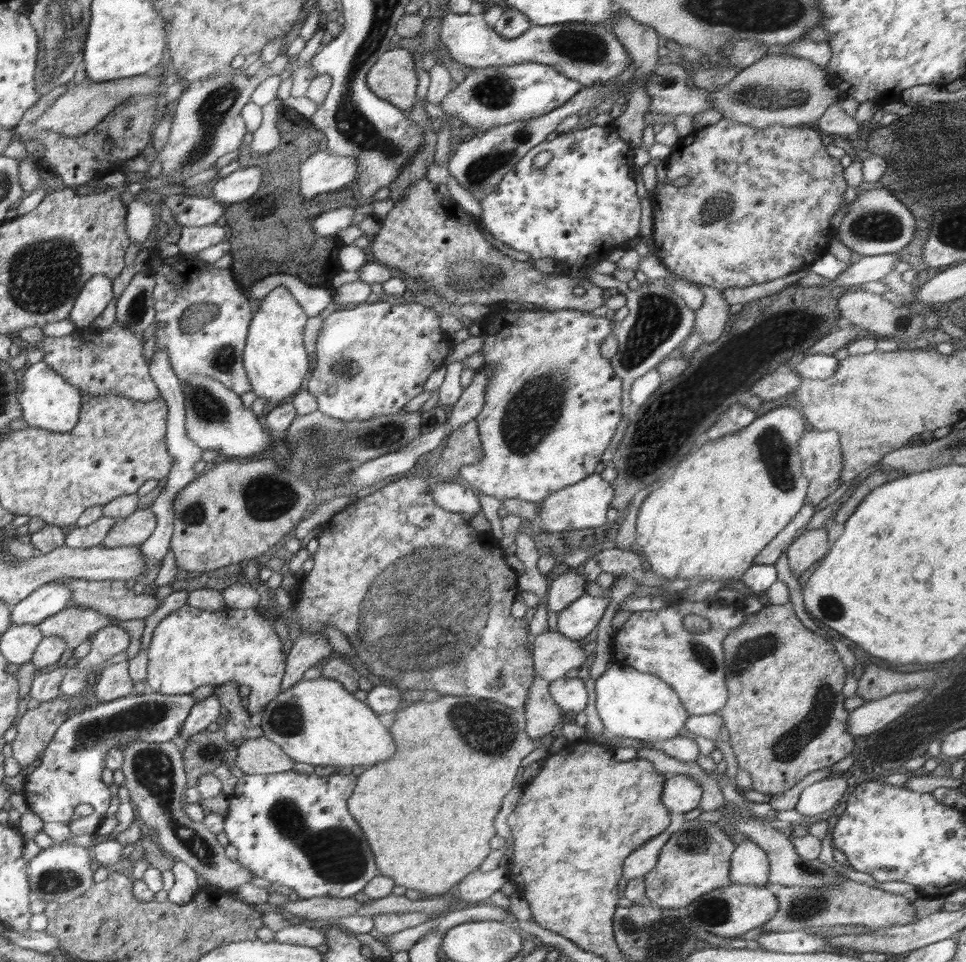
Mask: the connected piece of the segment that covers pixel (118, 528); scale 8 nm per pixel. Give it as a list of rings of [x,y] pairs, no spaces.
[[[138,507],[122,522],[116,523],[105,535],[102,545],[106,548],[142,544],[157,526],[157,519],[150,507]]]

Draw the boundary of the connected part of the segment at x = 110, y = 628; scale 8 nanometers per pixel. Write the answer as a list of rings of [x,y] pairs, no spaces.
[[[110,624],[97,630],[88,654],[81,658],[76,667],[96,670],[115,654],[127,649],[131,634],[121,626]]]

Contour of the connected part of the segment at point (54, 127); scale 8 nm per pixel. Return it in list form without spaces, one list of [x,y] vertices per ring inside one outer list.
[[[163,73],[102,82],[86,79],[79,85],[70,81],[69,89],[60,98],[57,98],[41,117],[37,118],[37,126],[65,135],[88,133],[90,129],[94,129],[104,117],[112,113],[118,105],[121,105],[130,97],[156,93],[161,81],[163,81]]]

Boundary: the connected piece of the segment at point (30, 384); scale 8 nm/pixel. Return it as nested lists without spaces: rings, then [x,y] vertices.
[[[36,362],[24,372],[24,381],[20,394],[20,405],[23,410],[23,418],[30,427],[45,428],[57,433],[65,433],[72,430],[78,422],[80,412],[80,388],[66,380],[65,376],[58,375],[46,362]]]

